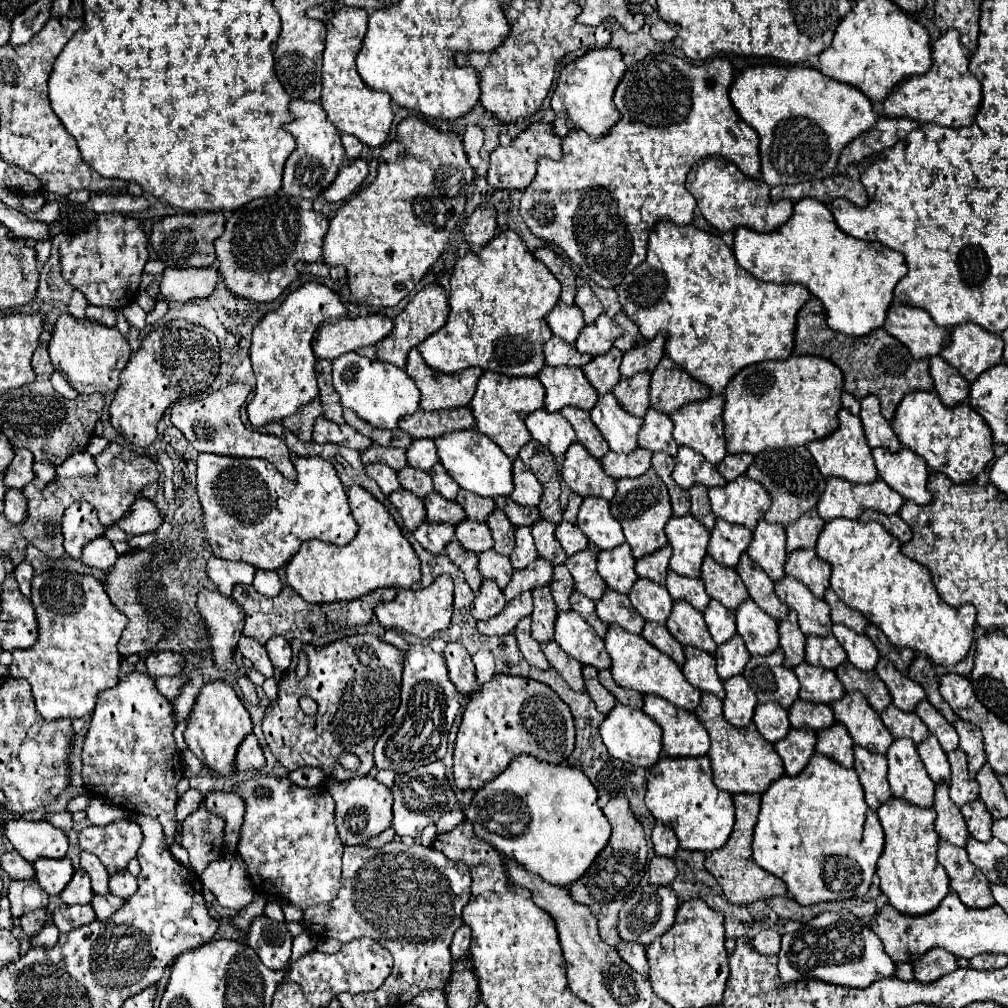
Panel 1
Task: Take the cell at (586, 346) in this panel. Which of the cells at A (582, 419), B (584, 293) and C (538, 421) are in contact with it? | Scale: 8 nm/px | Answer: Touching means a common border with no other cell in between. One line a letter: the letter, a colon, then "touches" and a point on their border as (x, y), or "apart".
A: apart
B: touches (595, 320)
C: apart

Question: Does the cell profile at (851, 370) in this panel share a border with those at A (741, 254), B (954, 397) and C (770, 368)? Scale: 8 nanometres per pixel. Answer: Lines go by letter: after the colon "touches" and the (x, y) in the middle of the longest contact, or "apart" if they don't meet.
A: touches (837, 330)
B: touches (930, 373)
C: touches (829, 361)

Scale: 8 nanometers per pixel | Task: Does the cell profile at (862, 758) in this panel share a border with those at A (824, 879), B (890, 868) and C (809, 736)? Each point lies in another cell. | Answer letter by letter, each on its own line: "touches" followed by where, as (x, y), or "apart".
A: touches (863, 791)
B: touches (883, 803)
C: apart

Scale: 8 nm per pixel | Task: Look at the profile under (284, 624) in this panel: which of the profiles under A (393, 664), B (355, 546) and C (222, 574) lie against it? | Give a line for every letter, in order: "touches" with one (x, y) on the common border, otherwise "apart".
A: touches (311, 644)
B: touches (339, 600)
C: touches (240, 584)

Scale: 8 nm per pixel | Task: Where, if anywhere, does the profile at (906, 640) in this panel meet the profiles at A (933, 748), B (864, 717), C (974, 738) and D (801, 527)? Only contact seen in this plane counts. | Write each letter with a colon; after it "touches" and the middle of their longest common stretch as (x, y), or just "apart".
A: apart
B: apart
C: apart
D: touches (818, 535)

